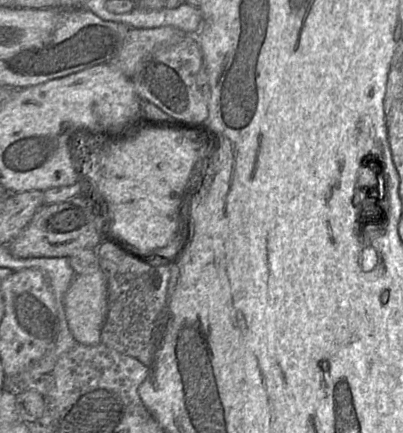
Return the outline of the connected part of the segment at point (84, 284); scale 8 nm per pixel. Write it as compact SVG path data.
M99 269L90 273L76 274L63 298L63 307L69 330L79 344L101 343L101 330L108 310L107 277Z

